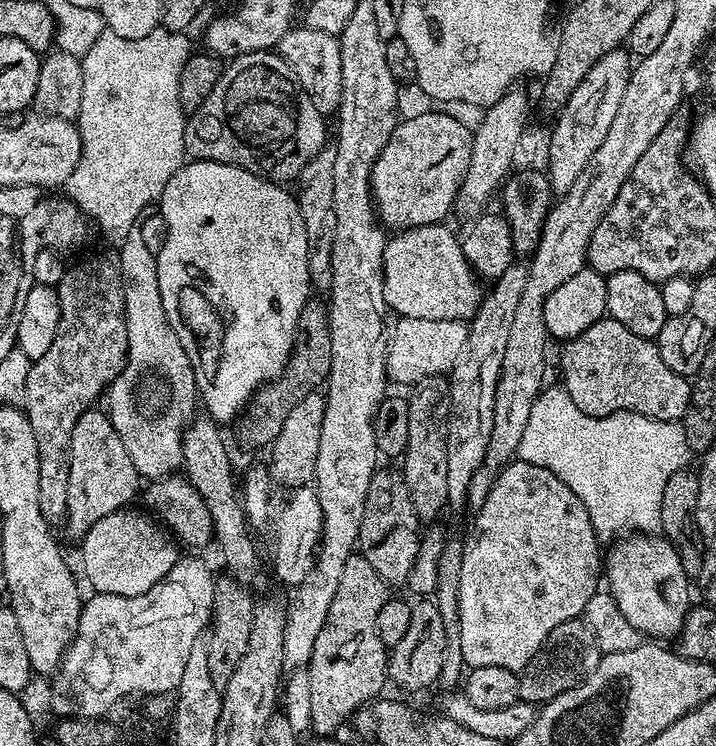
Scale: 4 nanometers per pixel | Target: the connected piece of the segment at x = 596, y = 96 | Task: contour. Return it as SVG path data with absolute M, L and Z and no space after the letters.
M623 47L614 48L602 54L582 82L574 86L570 98L560 107L555 117L556 125L552 128L552 137L548 140L548 168L546 175L552 183L552 191L563 194L574 186L578 174L586 170L586 162L602 146L602 138L610 131L610 122L614 122L614 114L618 114L618 106L622 106L622 94L626 94L628 79L632 76L634 60Z

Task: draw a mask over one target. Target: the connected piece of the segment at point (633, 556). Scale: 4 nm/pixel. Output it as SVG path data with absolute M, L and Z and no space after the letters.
M625 534L609 548L612 549L606 552L606 588L612 593L614 602L618 602L622 614L626 614L630 626L637 628L641 637L655 638L660 642L668 642L671 636L672 639L679 637L693 601L688 589L690 578L686 570L682 570L682 558L678 558L676 544L660 534Z

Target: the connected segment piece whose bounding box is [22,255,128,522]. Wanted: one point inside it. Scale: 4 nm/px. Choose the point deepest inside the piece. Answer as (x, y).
(91, 347)

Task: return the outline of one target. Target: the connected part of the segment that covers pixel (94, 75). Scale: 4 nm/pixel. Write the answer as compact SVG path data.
M157 26L150 34L146 34L142 38L134 38L133 40L122 38L118 34L106 30L98 38L98 42L94 42L94 46L90 46L90 50L80 61L82 66L82 110L78 117L78 127L80 129L82 150L80 151L78 166L74 166L74 174L70 174L68 179L66 195L68 199L73 200L79 206L85 216L94 221L95 227L97 224L104 231L106 239L113 240L113 245L119 246L123 244L126 237L130 234L130 230L141 223L139 221L140 215L151 204L153 207L159 201L162 190L166 190L166 182L170 182L170 178L174 178L177 170L186 163L186 153L184 151L186 113L182 102L178 98L178 78L180 77L180 67L186 63L189 56L193 55L194 52L194 47L192 48L191 42L187 40L188 38L183 32L169 32L163 26Z

